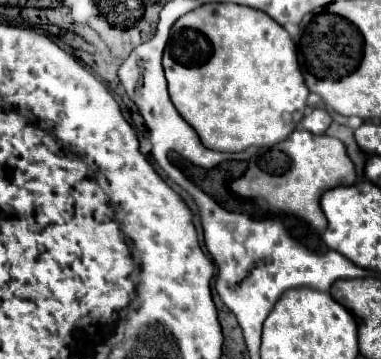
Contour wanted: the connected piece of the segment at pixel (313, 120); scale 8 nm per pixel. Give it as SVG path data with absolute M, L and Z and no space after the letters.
M313 109L307 117L303 117L301 127L311 131L311 133L325 133L331 125L331 115L325 109Z

